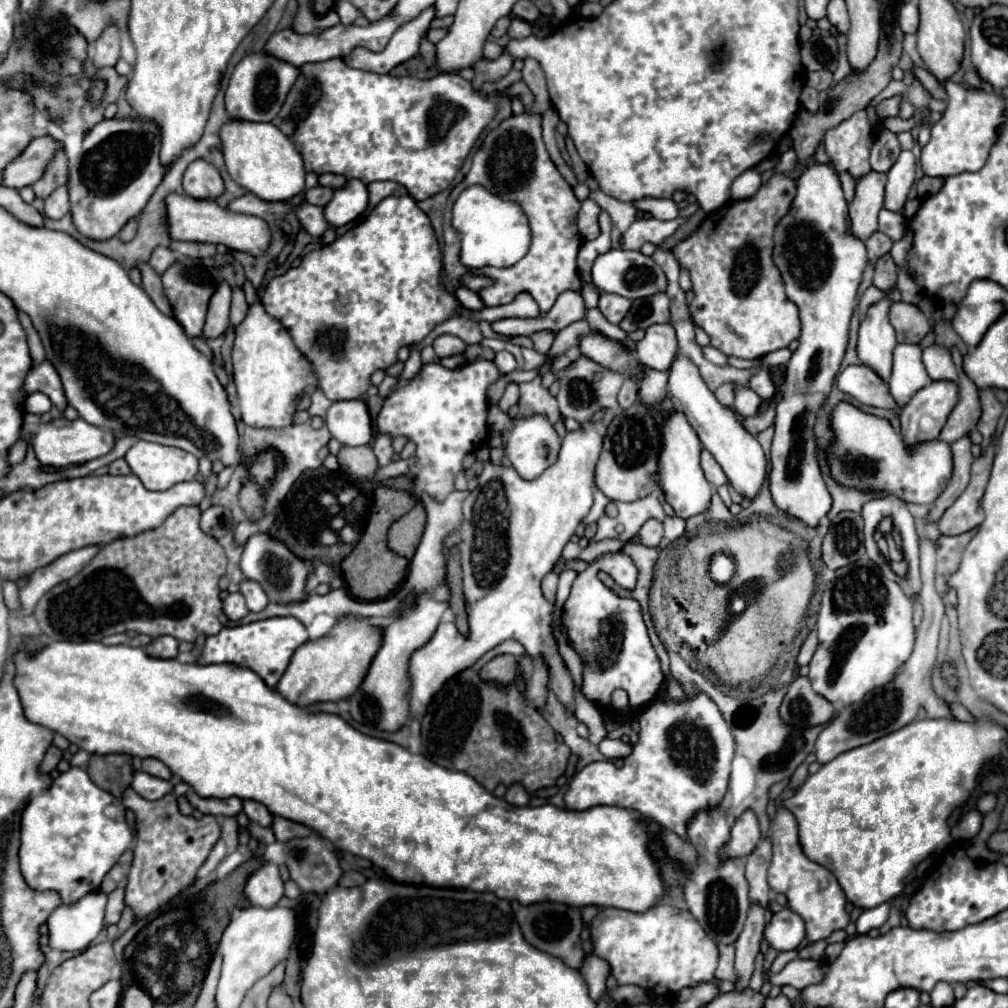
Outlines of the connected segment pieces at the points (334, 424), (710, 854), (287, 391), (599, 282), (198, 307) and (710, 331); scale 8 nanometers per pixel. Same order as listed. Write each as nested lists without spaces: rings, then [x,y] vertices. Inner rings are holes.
[[[337,401],[327,411],[327,429],[341,445],[365,445],[371,439],[371,419],[363,401]]]
[[[723,807],[697,811],[687,823],[687,837],[699,851],[699,863],[683,887],[687,907],[711,939],[715,939],[719,945],[731,945],[737,941],[743,929],[751,903],[747,897],[747,879],[743,875],[745,861],[731,859],[727,863],[719,863],[717,859],[717,851],[729,841],[729,825]]]
[[[259,301],[251,305],[249,315],[235,329],[233,365],[241,419],[245,425],[255,429],[281,429],[291,425],[299,397],[317,387],[317,373],[311,361],[301,355],[287,329],[283,329],[283,325],[275,321]]]
[[[611,249],[599,255],[593,263],[591,279],[595,287],[599,287],[601,291],[615,293],[631,301],[639,297],[649,297],[651,293],[657,293],[657,291],[665,291],[665,285],[667,285],[667,279],[663,277],[663,269],[659,269],[659,265],[651,257],[639,251],[627,251],[627,249]]]
[[[181,259],[175,261],[163,275],[163,287],[165,287],[165,295],[173,307],[173,317],[177,319],[177,323],[183,327],[185,335],[189,339],[195,337],[203,337],[203,325],[205,325],[205,313],[207,313],[207,305],[209,305],[209,297],[213,295],[213,291],[217,289],[219,281],[223,279],[219,269],[213,267],[209,261],[203,259]]]
[[[773,175],[757,195],[743,201],[729,201],[723,209],[707,215],[701,227],[673,247],[679,265],[689,269],[695,299],[689,305],[691,317],[709,337],[711,345],[739,359],[759,359],[787,347],[799,337],[799,315],[787,301],[783,279],[771,261],[771,237],[777,221],[787,213],[795,197],[795,181],[787,175]]]

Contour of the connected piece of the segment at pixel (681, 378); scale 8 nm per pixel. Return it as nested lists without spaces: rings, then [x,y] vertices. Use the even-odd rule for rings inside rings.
[[[683,353],[675,355],[675,361],[669,367],[667,385],[669,385],[671,397],[677,401],[679,409],[685,413],[691,427],[697,431],[703,447],[721,465],[721,469],[725,471],[733,489],[745,499],[755,499],[759,495],[763,481],[765,481],[765,475],[767,475],[767,459],[765,459],[765,453],[763,453],[759,441],[743,429],[741,421],[735,417],[735,413],[731,409],[723,407],[715,399],[715,395],[705,385],[695,363],[689,357],[685,357]]]

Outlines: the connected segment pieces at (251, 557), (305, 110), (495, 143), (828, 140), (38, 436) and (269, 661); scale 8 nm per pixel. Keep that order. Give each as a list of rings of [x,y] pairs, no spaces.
[[[265,533],[251,535],[245,543],[245,551],[243,551],[243,557],[241,557],[243,575],[251,581],[259,581],[259,585],[263,585],[269,599],[277,601],[277,603],[291,603],[291,601],[303,599],[305,597],[305,593],[303,593],[305,579],[307,579],[307,575],[313,567],[315,567],[313,563],[297,559],[283,543],[273,541]]]
[[[299,73],[295,85],[291,87],[281,111],[271,121],[279,131],[283,131],[287,137],[291,137],[297,129],[297,125],[309,115],[309,111],[315,107],[315,103],[321,99],[321,85],[313,77],[305,77]]]
[[[529,113],[511,115],[497,129],[489,131],[487,137],[483,139],[481,149],[473,157],[471,171],[459,185],[453,187],[447,199],[445,221],[443,221],[443,231],[445,231],[443,233],[443,239],[445,239],[443,263],[445,263],[445,273],[449,281],[453,283],[453,287],[459,287],[457,279],[469,271],[463,269],[463,265],[459,265],[459,233],[451,225],[451,207],[455,199],[459,197],[459,193],[475,183],[483,185],[485,189],[491,189],[495,195],[501,195],[509,201],[519,203],[525,215],[529,217],[529,225],[533,233],[531,249],[519,263],[511,267],[503,267],[503,269],[483,267],[483,269],[473,271],[479,275],[487,275],[495,281],[491,287],[479,293],[481,301],[487,307],[497,307],[497,305],[511,303],[519,293],[529,293],[537,301],[543,315],[553,307],[557,295],[563,289],[579,291],[581,281],[579,281],[579,271],[577,271],[577,253],[583,243],[581,233],[577,229],[579,199],[575,197],[571,185],[559,175],[557,167],[549,159],[549,153],[541,137],[541,117],[531,117]]]
[[[857,111],[823,137],[825,151],[837,173],[849,173],[855,181],[871,171],[869,153],[877,135],[869,123],[867,111]]]
[[[25,413],[23,425],[21,425],[21,439],[33,447],[35,457],[41,461],[41,465],[51,467],[67,467],[67,465],[81,465],[91,459],[97,459],[113,449],[113,433],[107,429],[99,429],[91,423],[85,423],[83,419],[53,419],[49,423],[43,423],[39,415]]]
[[[273,617],[265,621],[255,621],[249,625],[235,625],[223,627],[217,635],[207,637],[201,657],[197,659],[199,665],[205,663],[227,663],[235,667],[247,667],[255,671],[267,687],[275,687],[277,681],[283,677],[293,653],[297,647],[307,643],[307,629],[295,621],[295,617]]]

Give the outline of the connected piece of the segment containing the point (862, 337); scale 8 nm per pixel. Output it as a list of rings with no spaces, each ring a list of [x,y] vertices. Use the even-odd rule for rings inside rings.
[[[879,301],[869,307],[865,321],[859,327],[857,355],[863,365],[871,367],[883,381],[891,377],[891,355],[897,345],[895,331],[887,321],[887,305],[891,301]]]

